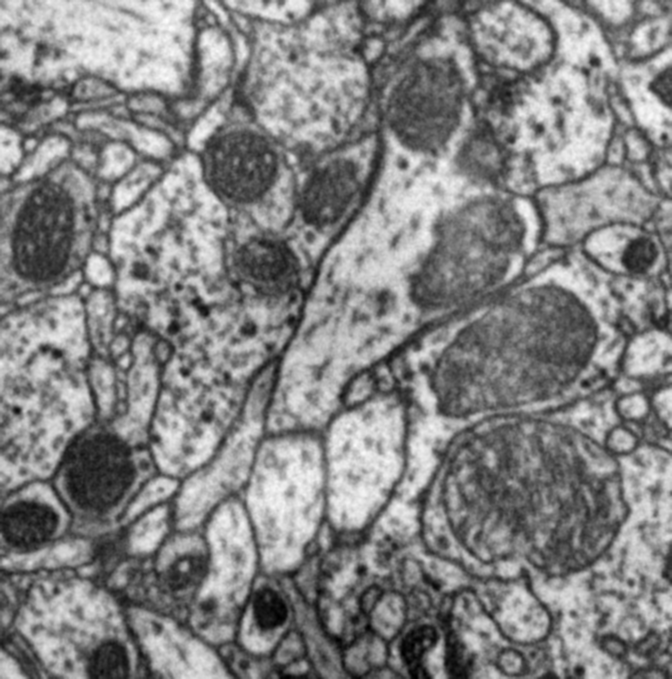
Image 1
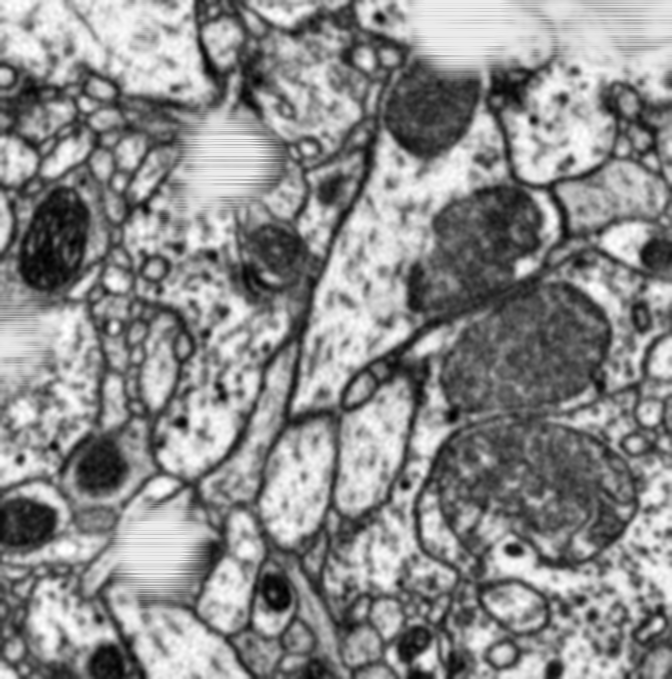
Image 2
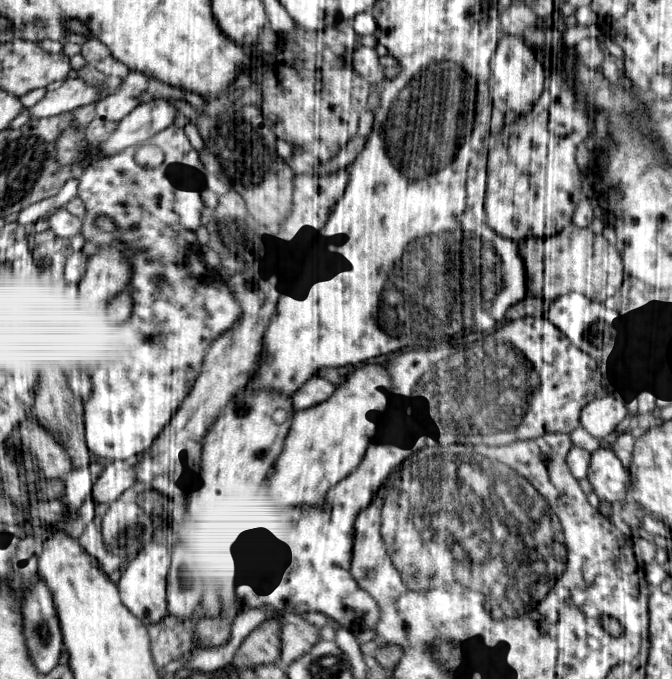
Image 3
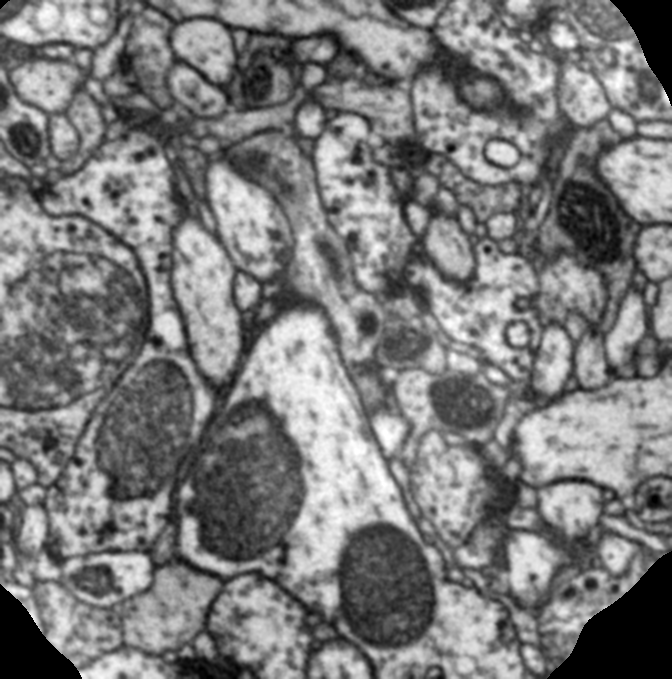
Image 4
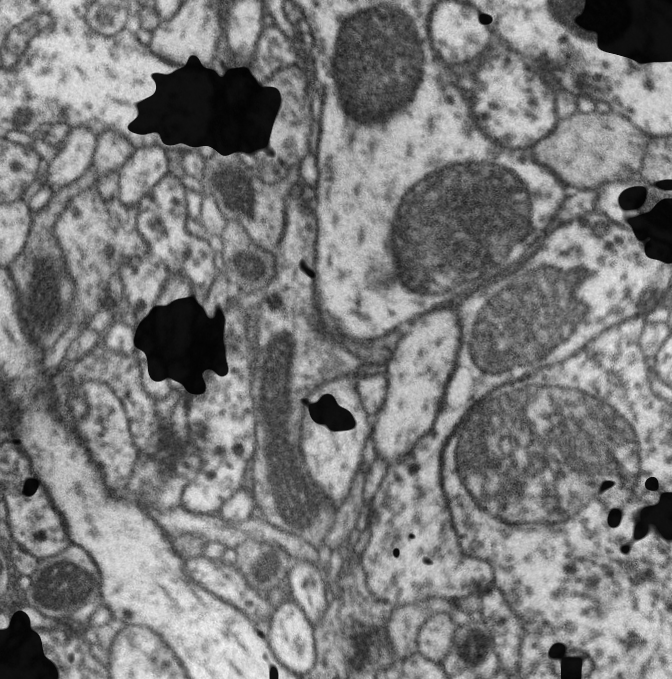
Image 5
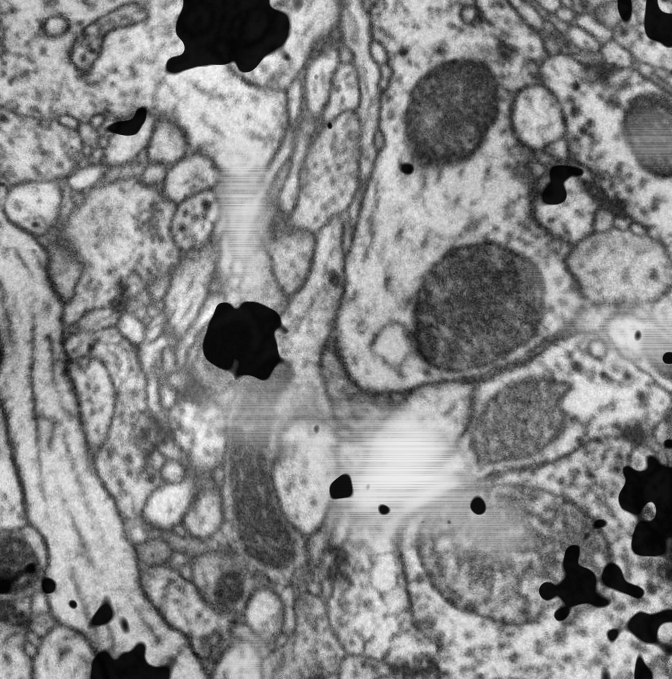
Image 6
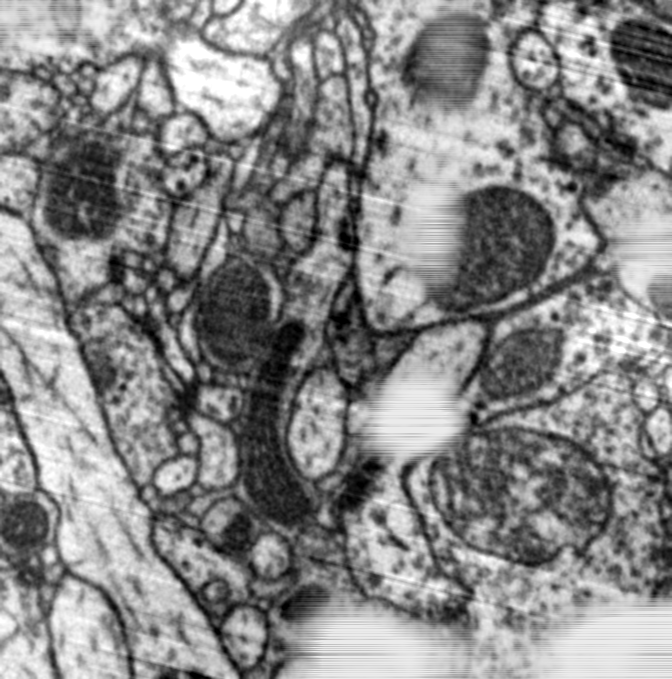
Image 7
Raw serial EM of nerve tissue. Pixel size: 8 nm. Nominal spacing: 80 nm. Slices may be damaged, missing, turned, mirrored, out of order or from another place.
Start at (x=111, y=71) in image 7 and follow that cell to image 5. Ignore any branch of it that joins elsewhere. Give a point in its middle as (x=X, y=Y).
(x=75, y=156)

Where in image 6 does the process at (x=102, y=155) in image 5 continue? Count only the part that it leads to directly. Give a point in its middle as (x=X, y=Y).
(x=168, y=144)

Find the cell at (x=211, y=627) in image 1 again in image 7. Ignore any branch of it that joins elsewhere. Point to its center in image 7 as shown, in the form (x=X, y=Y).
(x=244, y=632)

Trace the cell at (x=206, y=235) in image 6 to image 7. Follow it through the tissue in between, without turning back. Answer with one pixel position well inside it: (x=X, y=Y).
(x=183, y=174)

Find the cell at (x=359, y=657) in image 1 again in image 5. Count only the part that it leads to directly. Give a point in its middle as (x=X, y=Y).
(x=402, y=632)

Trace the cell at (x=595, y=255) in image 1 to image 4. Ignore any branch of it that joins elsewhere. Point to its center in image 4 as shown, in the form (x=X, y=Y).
(x=101, y=579)

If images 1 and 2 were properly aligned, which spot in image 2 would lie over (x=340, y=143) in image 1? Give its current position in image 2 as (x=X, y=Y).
(x=342, y=141)

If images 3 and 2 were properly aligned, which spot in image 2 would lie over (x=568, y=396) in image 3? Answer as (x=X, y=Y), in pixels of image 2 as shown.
(x=640, y=341)

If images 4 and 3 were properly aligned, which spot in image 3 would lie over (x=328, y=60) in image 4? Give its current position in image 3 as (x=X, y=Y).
(x=76, y=500)

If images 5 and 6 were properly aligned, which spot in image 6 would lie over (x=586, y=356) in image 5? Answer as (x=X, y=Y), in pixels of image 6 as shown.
(x=575, y=463)

